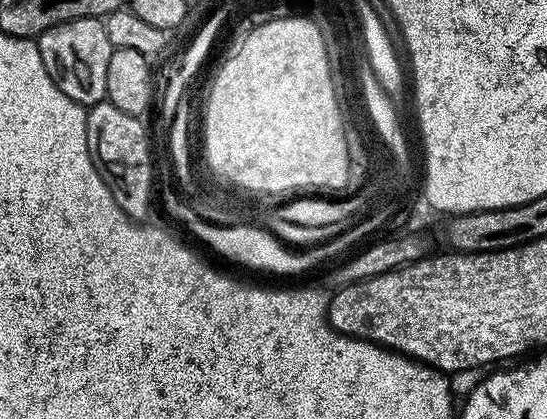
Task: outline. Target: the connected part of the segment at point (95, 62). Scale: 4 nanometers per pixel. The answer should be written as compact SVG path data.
M78 18L46 30L38 38L42 62L50 78L75 104L91 106L106 97L106 66L110 63L110 38L106 38L103 20Z

